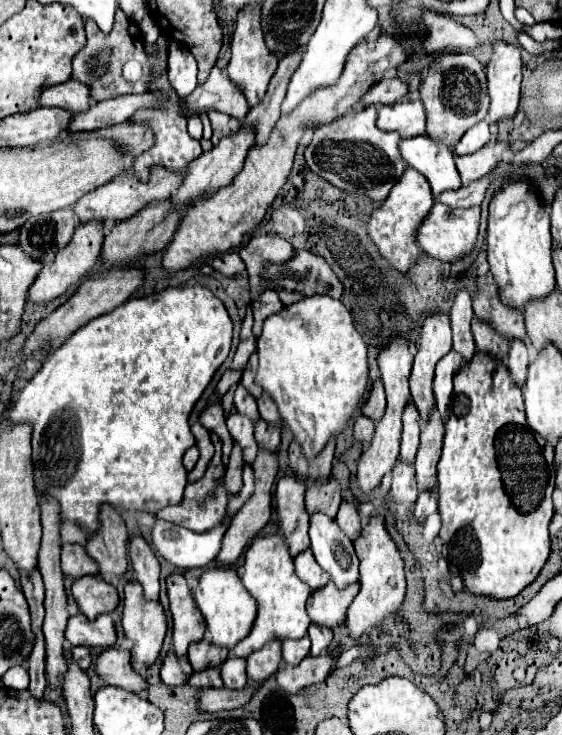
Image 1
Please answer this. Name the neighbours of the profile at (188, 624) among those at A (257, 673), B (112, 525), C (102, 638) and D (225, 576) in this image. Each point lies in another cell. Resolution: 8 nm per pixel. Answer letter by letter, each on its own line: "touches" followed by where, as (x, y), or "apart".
A: apart
B: apart
C: apart
D: touches (200, 613)

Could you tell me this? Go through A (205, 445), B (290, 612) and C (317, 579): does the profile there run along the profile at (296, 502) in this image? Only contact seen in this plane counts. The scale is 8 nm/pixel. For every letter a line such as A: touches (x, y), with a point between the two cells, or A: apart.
A: apart
B: touches (286, 545)
C: touches (301, 551)

